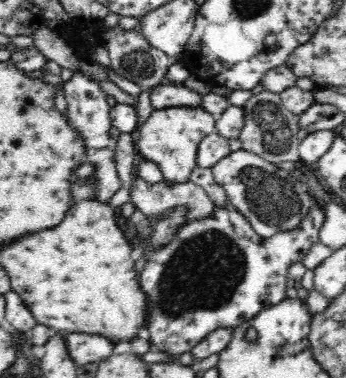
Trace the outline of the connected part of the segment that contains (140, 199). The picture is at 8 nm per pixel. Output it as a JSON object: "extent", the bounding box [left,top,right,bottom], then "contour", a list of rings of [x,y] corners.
{"extent":[130,171,216,220],"contour":[[[134,171],[130,188],[131,201],[146,216],[159,216],[164,210],[182,204],[188,208],[188,220],[210,219],[216,206],[206,191],[191,181],[168,185],[165,181],[148,184]]]}

